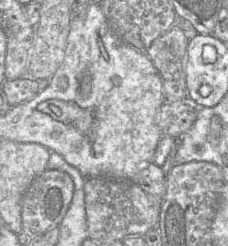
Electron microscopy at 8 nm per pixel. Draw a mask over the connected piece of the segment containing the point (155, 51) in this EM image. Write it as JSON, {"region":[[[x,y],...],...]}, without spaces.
{"region":[[[176,24],[157,37],[146,51],[160,74],[164,101],[188,98],[185,59],[190,38]]]}

